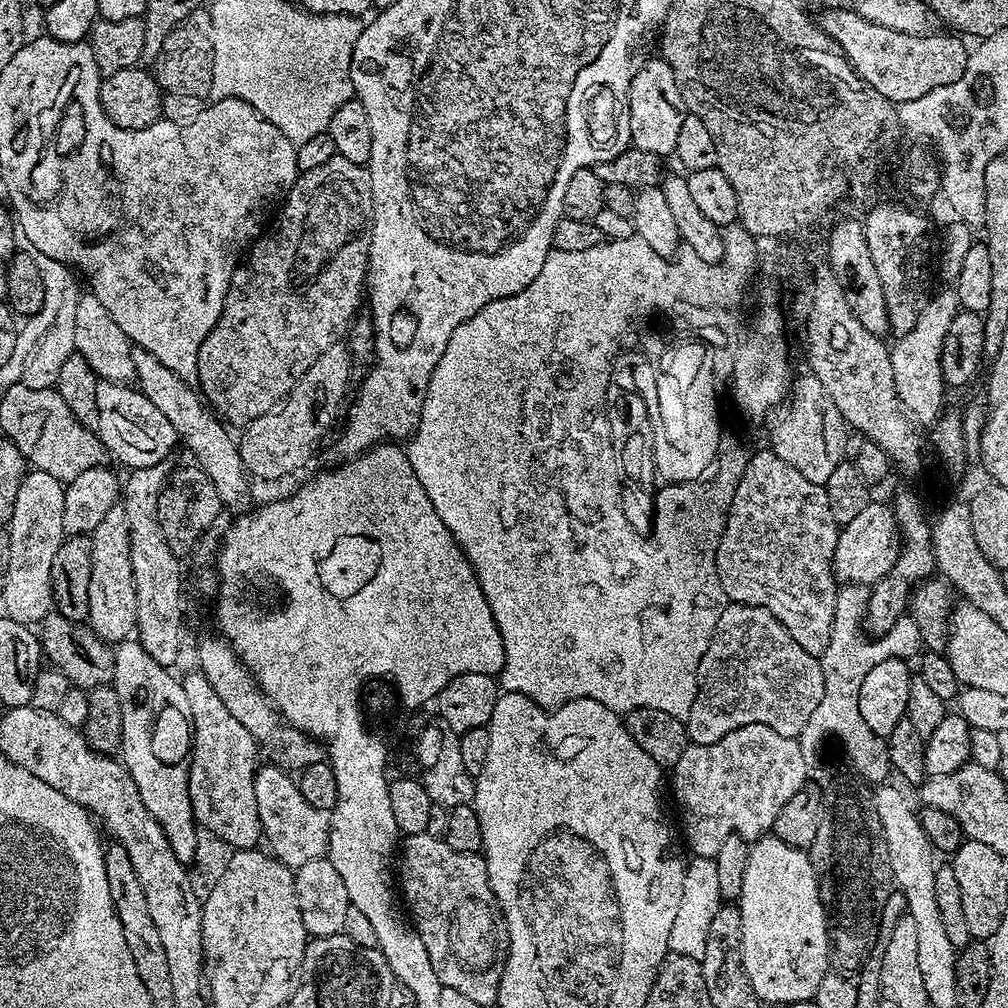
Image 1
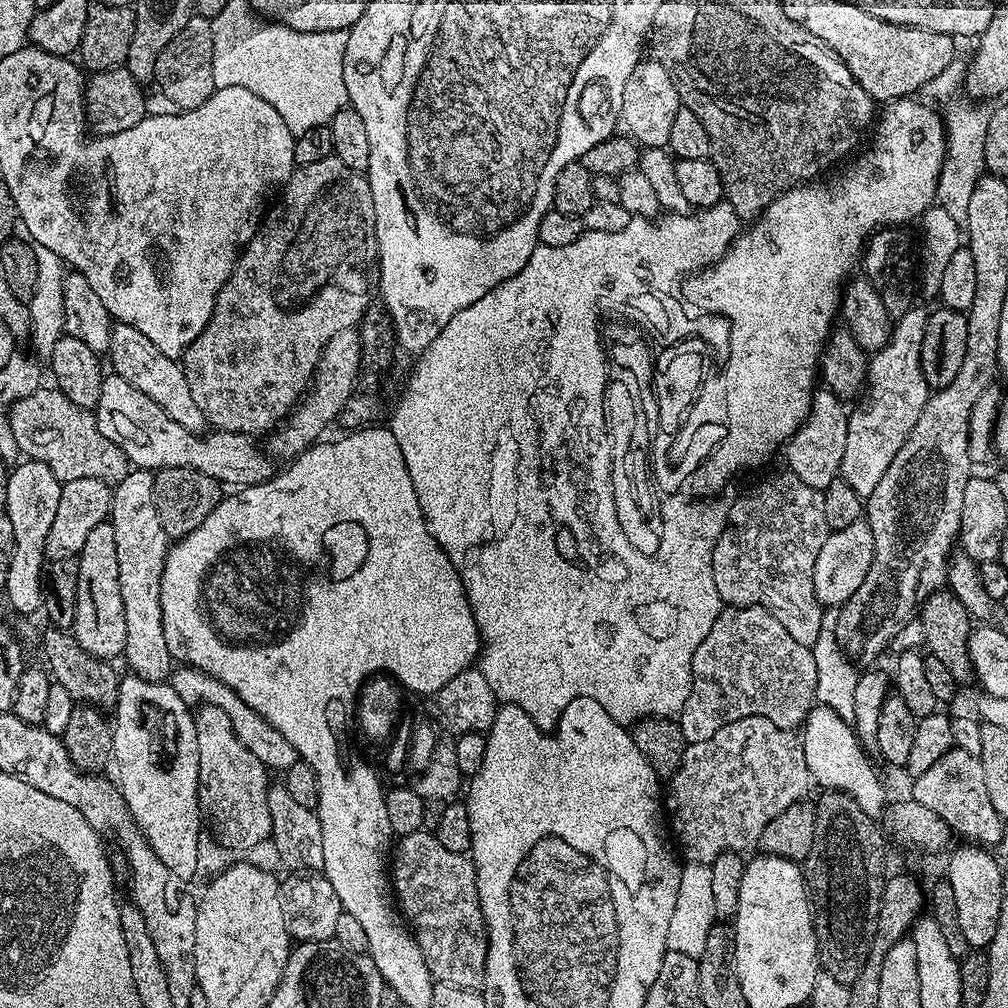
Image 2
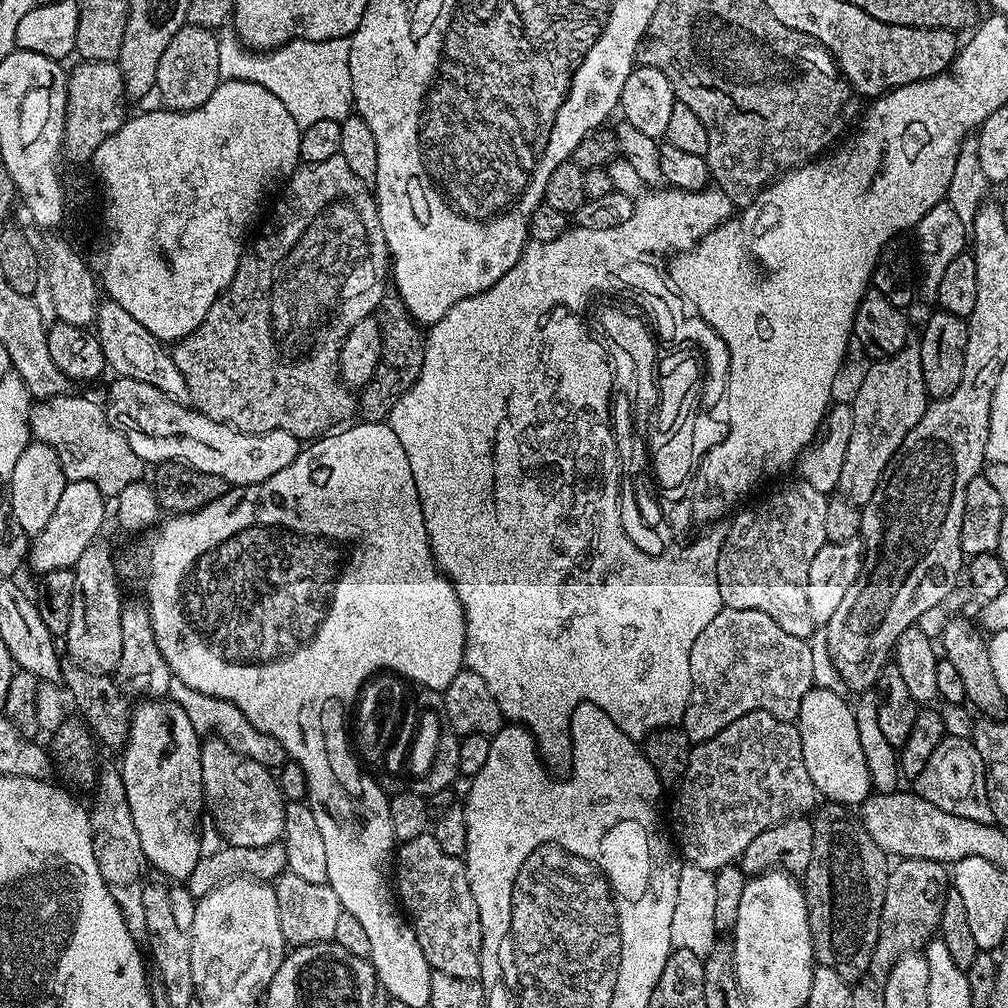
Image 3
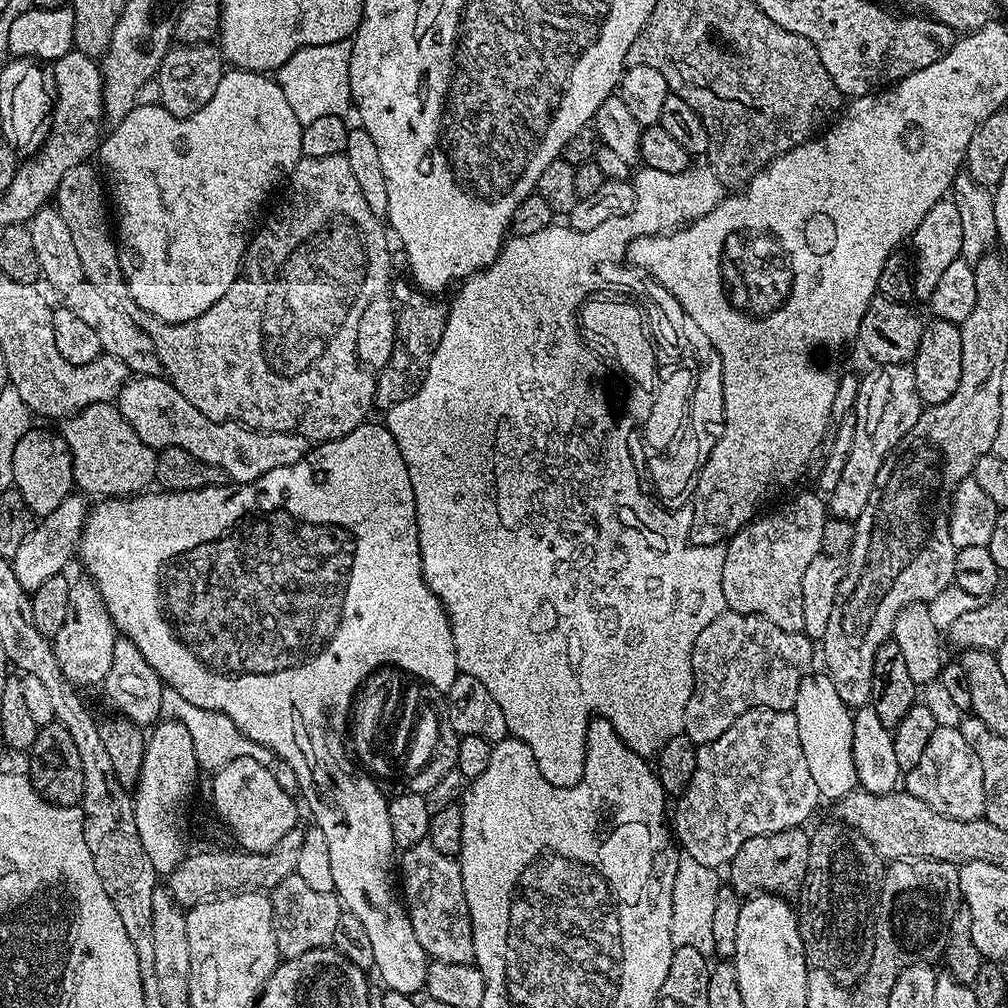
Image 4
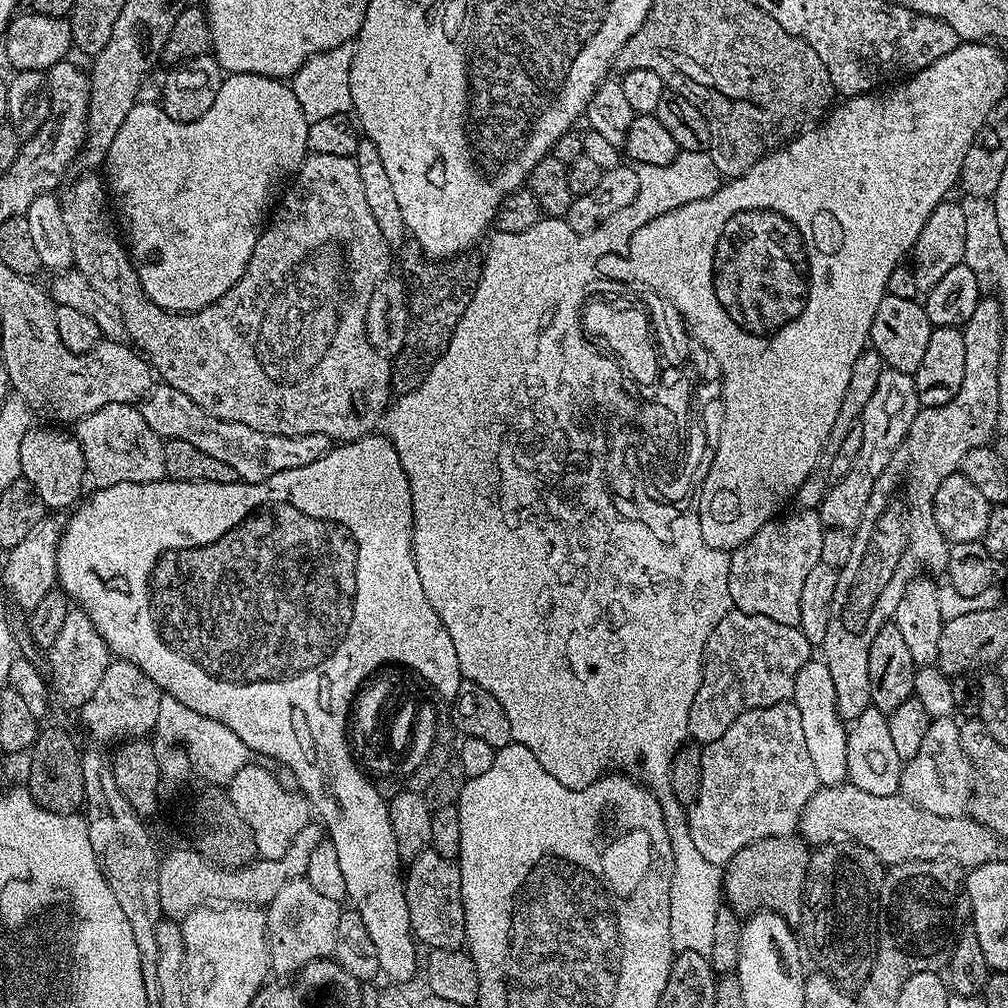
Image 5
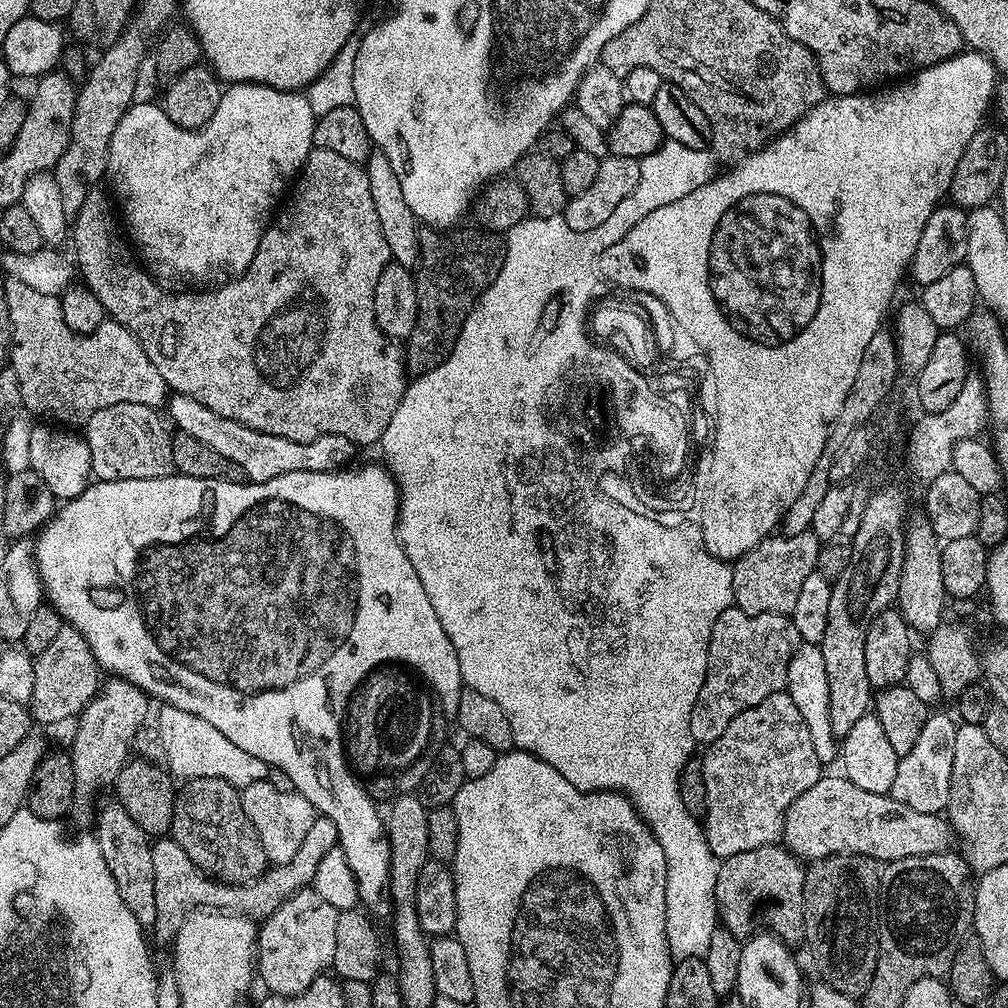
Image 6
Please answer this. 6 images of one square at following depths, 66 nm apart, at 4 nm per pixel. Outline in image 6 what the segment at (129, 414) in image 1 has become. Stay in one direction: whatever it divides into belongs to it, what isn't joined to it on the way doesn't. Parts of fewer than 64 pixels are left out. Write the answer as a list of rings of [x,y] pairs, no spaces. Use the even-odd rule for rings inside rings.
[[[173,395],[166,405],[166,416],[176,423],[179,431],[193,435],[210,450],[222,454],[222,458],[230,458],[230,462],[238,462],[242,466],[245,477],[251,483],[270,482],[270,478],[278,478],[291,472],[331,472],[340,470],[349,463],[354,451],[351,440],[338,434],[326,434],[322,438],[314,438],[310,442],[294,442],[290,438],[278,438],[278,434],[262,434],[258,430],[250,430],[250,426],[242,426],[230,418],[222,418],[222,414],[214,414],[214,410],[206,410],[194,398]]]

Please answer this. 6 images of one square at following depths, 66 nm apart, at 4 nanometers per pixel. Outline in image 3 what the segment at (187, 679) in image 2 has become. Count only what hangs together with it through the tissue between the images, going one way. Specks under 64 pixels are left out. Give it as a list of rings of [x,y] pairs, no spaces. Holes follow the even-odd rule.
[[[175,678],[170,682],[167,699],[178,702],[178,706],[182,706],[182,710],[186,710],[186,718],[190,718],[190,722],[194,722],[197,732],[215,734],[232,752],[240,753],[270,770],[279,769],[287,761],[287,752],[281,743],[277,739],[270,738],[270,734],[255,728],[250,722],[250,718],[246,718],[246,714],[242,714],[242,710],[238,710],[238,706],[214,698],[210,694],[190,690],[190,686],[186,686],[186,682]]]

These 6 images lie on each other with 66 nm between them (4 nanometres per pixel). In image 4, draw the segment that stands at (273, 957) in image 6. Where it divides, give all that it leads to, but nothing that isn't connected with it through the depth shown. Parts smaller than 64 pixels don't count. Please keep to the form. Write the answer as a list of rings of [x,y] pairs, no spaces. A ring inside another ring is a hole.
[[[293,874],[282,878],[282,882],[278,882],[278,886],[271,889],[270,899],[274,918],[274,942],[281,957],[301,956],[310,950],[331,945],[342,911],[342,905],[333,893],[313,890],[305,883],[305,879]]]

